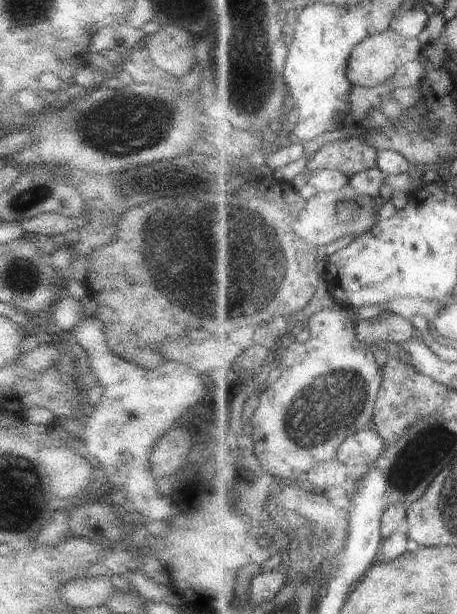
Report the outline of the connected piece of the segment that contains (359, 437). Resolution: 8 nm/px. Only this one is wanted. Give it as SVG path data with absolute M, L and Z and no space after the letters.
M365 428L351 434L339 446L336 459L348 464L351 468L371 465L384 451L382 436L373 428Z

